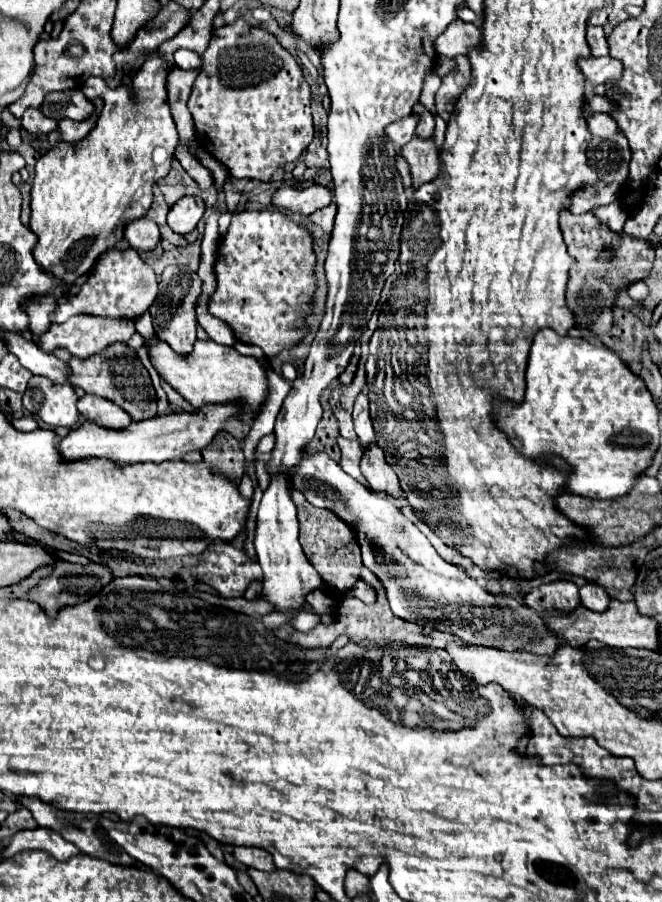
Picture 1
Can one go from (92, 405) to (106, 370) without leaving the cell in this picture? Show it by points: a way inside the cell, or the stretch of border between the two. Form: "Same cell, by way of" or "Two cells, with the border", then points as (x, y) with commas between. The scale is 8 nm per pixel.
Two cells, with the border (87, 393), (93, 394), (94, 396), (100, 396), (101, 399), (109, 400), (109, 403), (117, 404), (117, 407), (123, 408), (132, 417), (133, 421)

